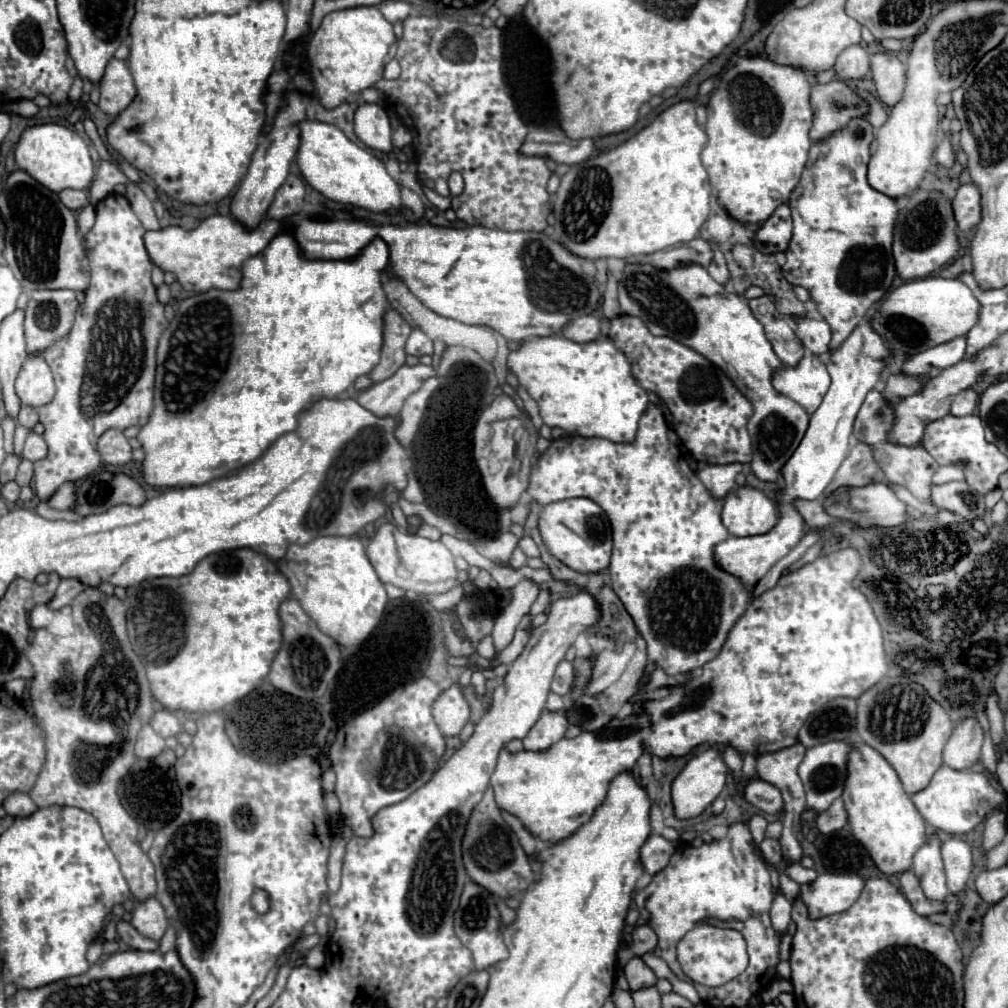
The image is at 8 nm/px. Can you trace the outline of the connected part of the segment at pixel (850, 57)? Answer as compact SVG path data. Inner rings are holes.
M861 45L847 47L835 63L839 79L863 79L869 75L869 53Z

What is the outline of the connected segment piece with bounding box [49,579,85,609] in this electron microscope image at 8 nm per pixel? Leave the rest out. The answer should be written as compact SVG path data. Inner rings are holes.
M61 579L55 597L49 601L51 609L61 609L61 607L69 605L83 589L85 589L85 585L79 579Z

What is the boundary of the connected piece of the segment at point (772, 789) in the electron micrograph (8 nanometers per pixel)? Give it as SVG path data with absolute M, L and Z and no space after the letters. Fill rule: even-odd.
M759 777L751 779L751 781L745 785L743 793L745 793L745 799L747 799L753 807L757 807L759 811L763 811L763 813L775 815L775 813L783 811L781 791L779 791L775 785L767 783L767 781L759 779Z

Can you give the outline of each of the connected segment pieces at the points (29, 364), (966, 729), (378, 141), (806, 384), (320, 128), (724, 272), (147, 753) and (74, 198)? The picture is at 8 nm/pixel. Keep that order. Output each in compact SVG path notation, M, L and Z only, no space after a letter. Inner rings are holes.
M39 353L27 357L27 361L23 363L19 377L15 381L15 391L21 403L29 407L47 405L47 401L51 401L51 397L55 395L51 369Z
M973 719L961 721L943 749L943 763L955 771L973 767L981 757L983 731Z
M361 103L355 111L355 135L371 149L389 153L393 149L391 143L391 127L385 109L377 103Z
M807 353L795 367L783 367L773 373L773 387L799 403L807 413L813 413L829 389L829 373L825 359Z
M303 119L299 123L299 129L301 145L297 149L297 165L301 175L305 177L305 182L315 191L323 193L331 201L361 207L373 213L395 213L401 207L399 185L387 175L383 163L369 151L349 141L341 129L331 123L309 119Z
M713 247L713 251L715 251L715 257L713 257L711 265L707 267L707 271L709 271L709 275L711 275L717 283L725 285L725 283L729 281L729 269L727 269L727 263L725 263L725 255L723 255L721 249L717 249L717 247Z
M145 725L139 733L139 739L135 743L135 755L139 759L155 759L157 755L161 755L165 751L165 739L159 737L151 725Z
M65 189L59 193L59 199L63 201L63 205L67 205L69 209L81 209L89 203L89 197L87 197L87 191L75 191L75 189Z

